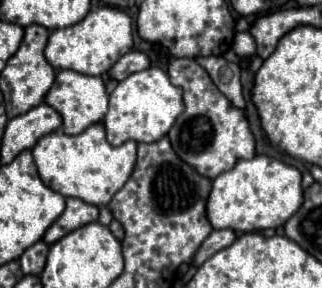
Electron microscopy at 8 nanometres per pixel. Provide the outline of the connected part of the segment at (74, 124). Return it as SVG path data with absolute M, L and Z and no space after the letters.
M59 70L51 90L45 96L45 102L61 114L65 134L81 134L85 128L89 128L91 124L97 124L105 118L109 94L107 94L105 84L99 76L79 74L75 70Z

